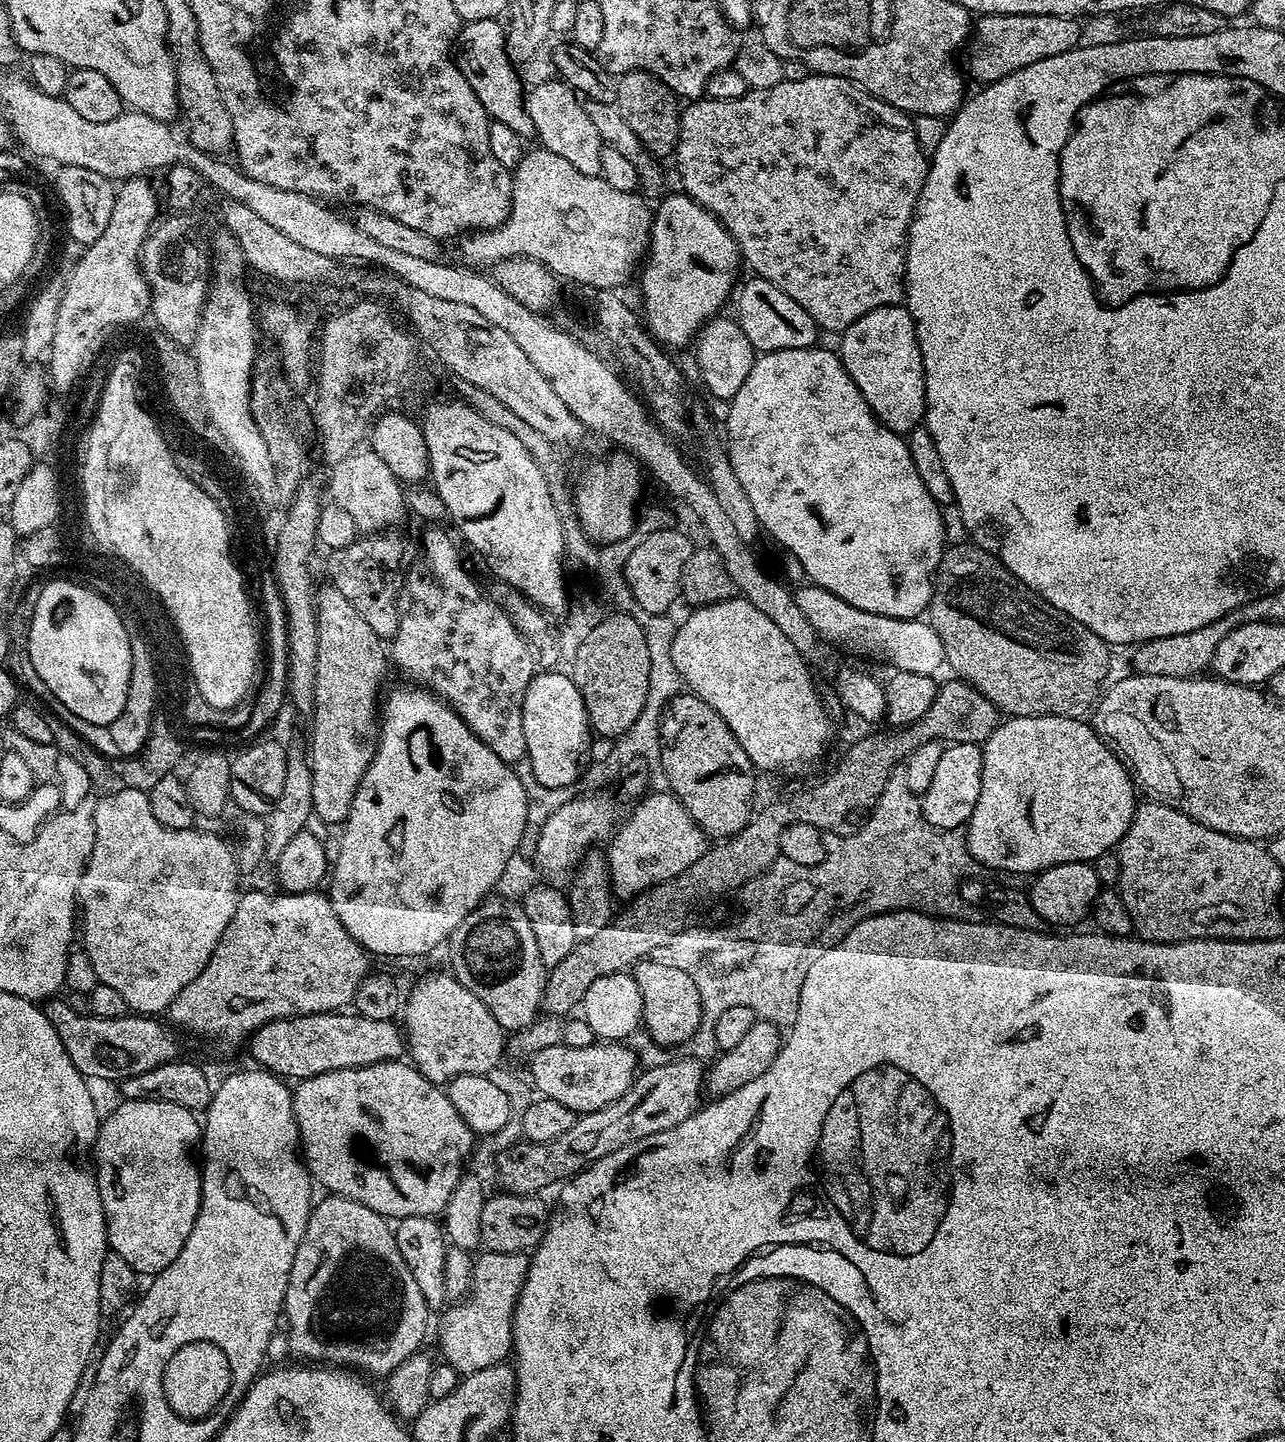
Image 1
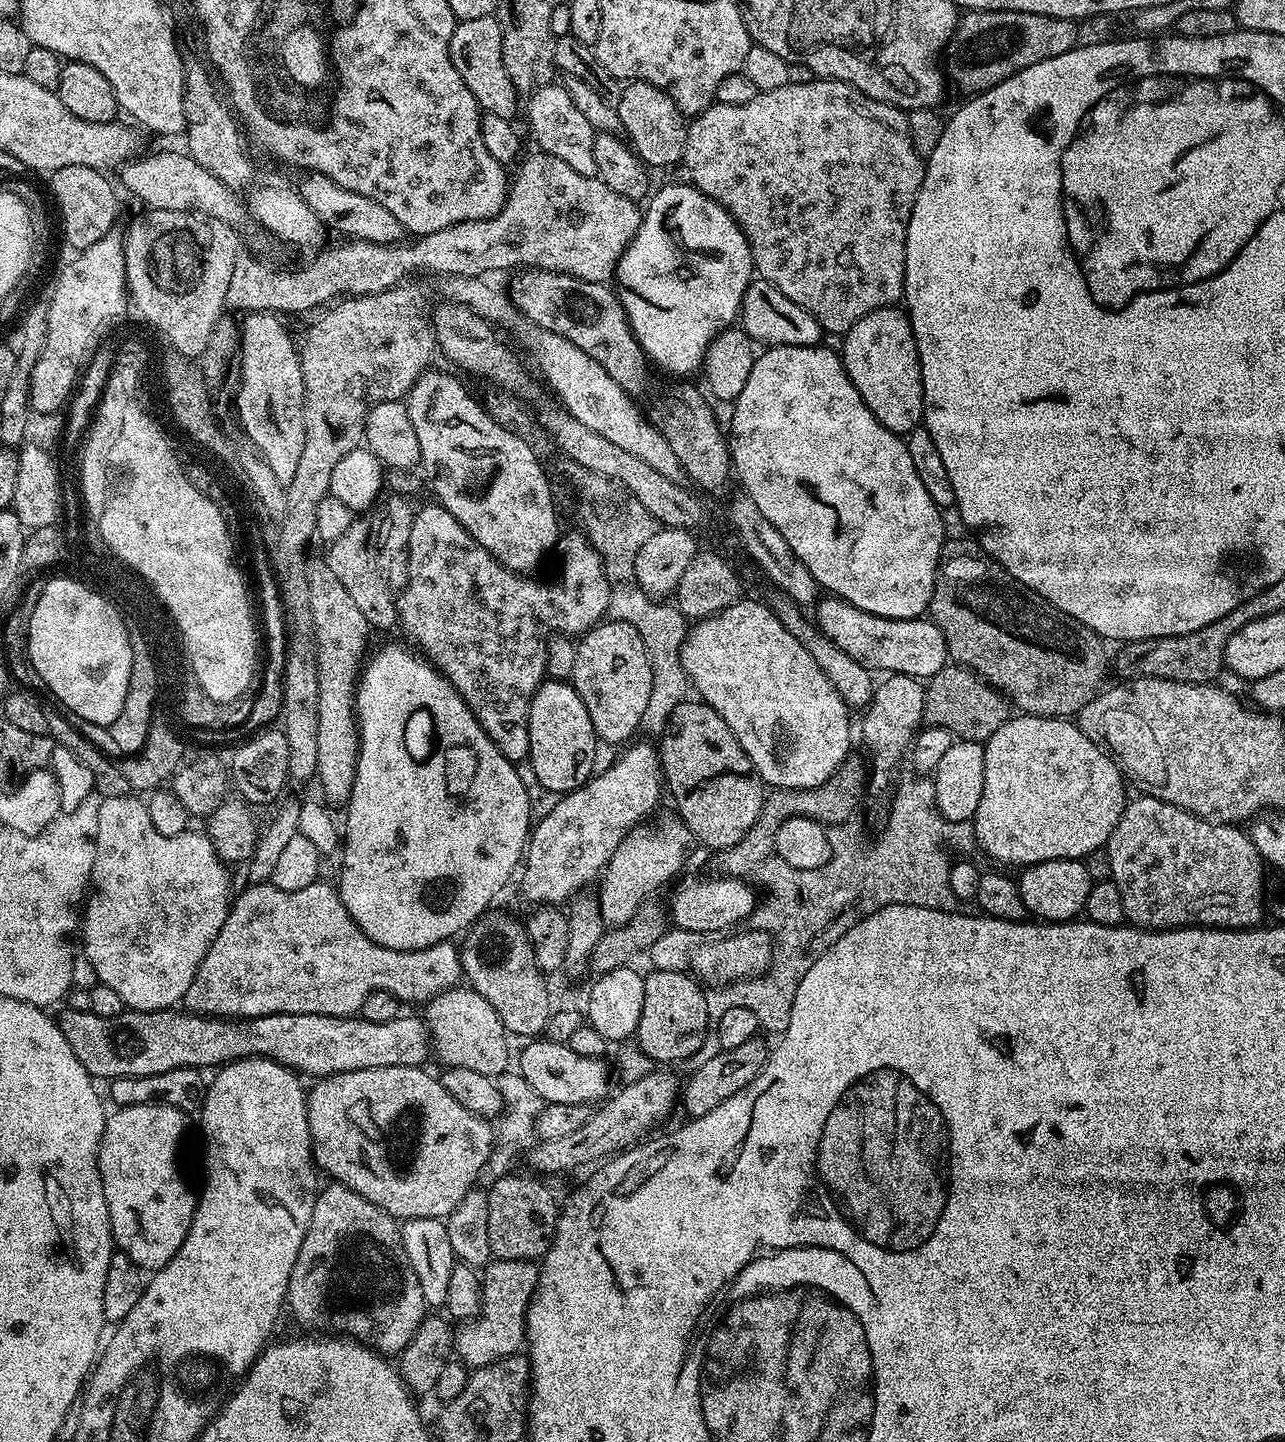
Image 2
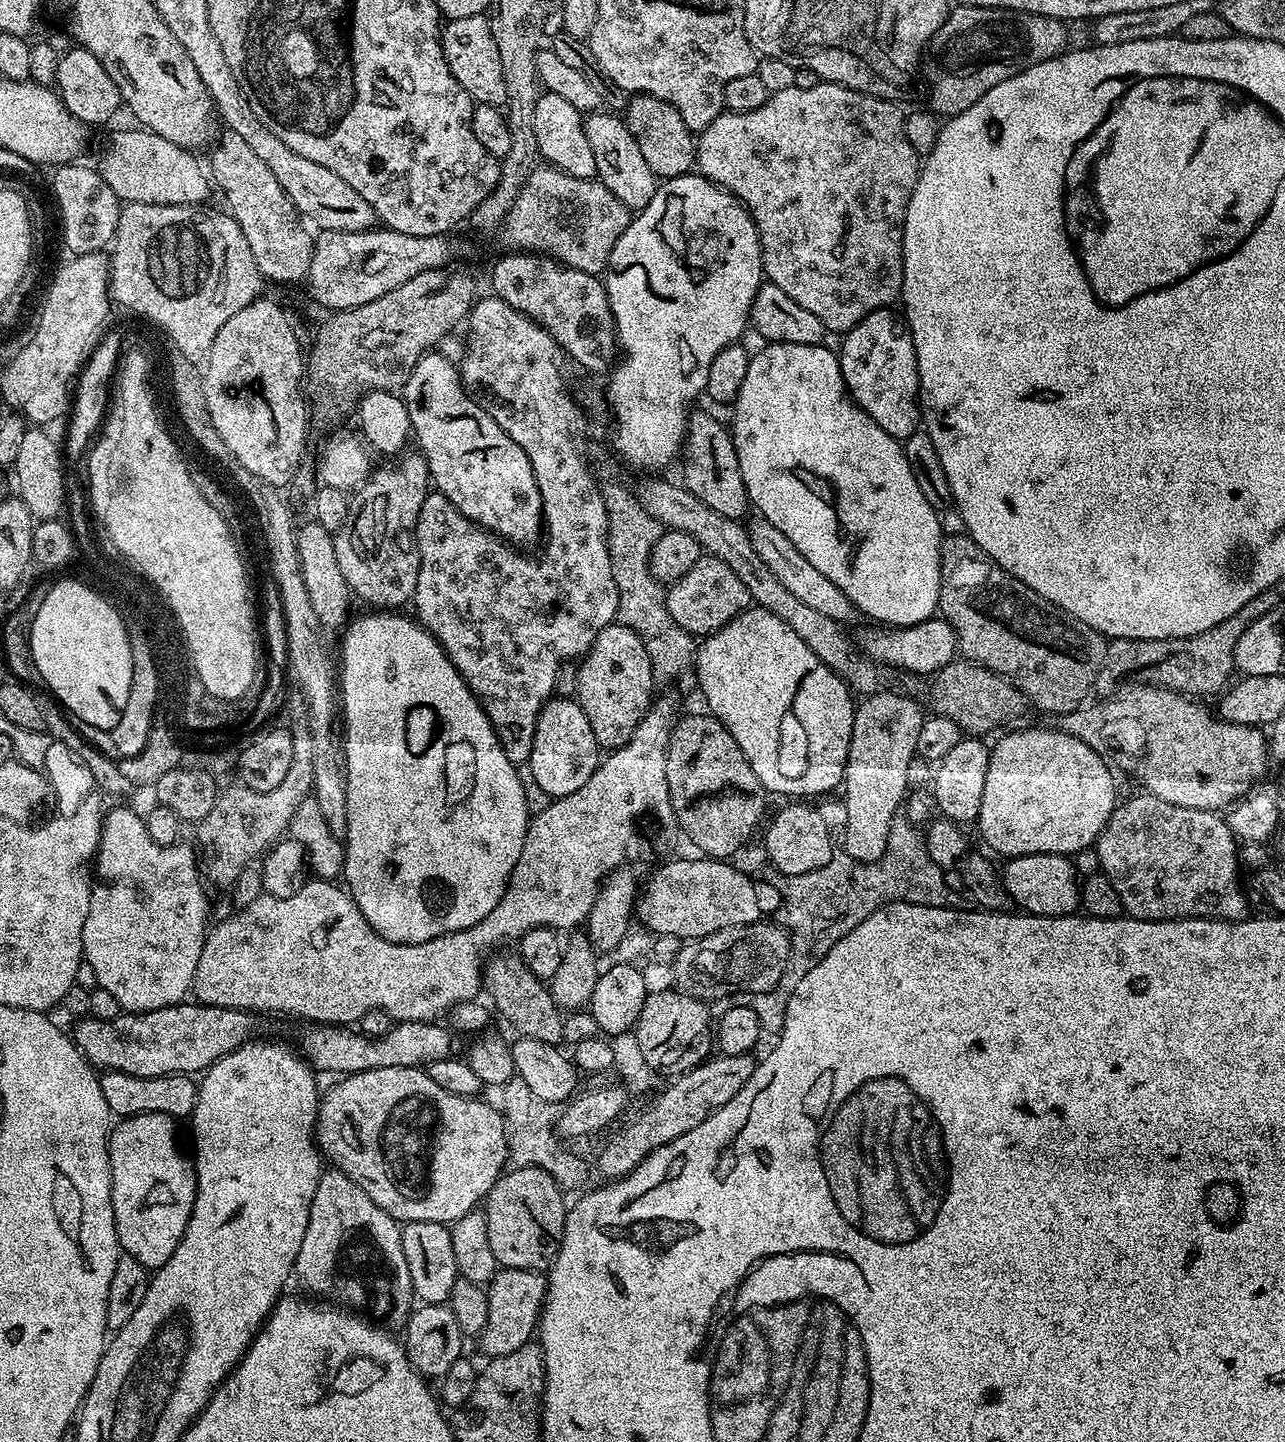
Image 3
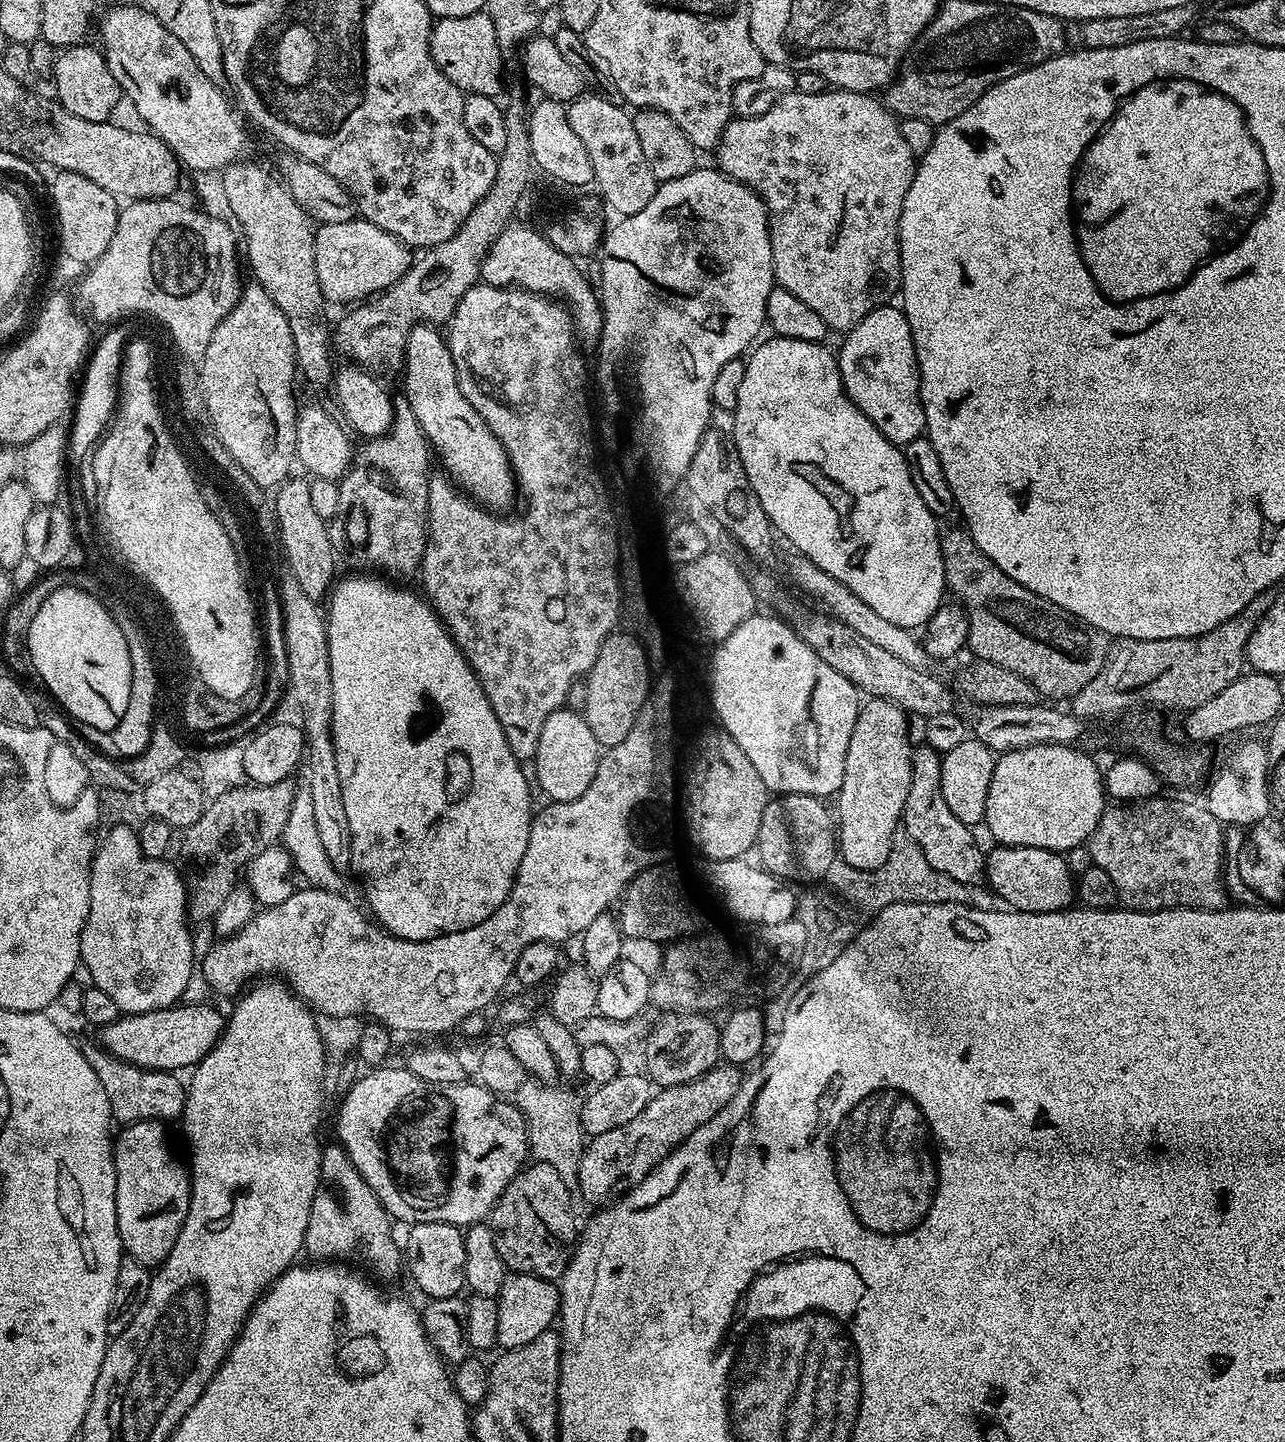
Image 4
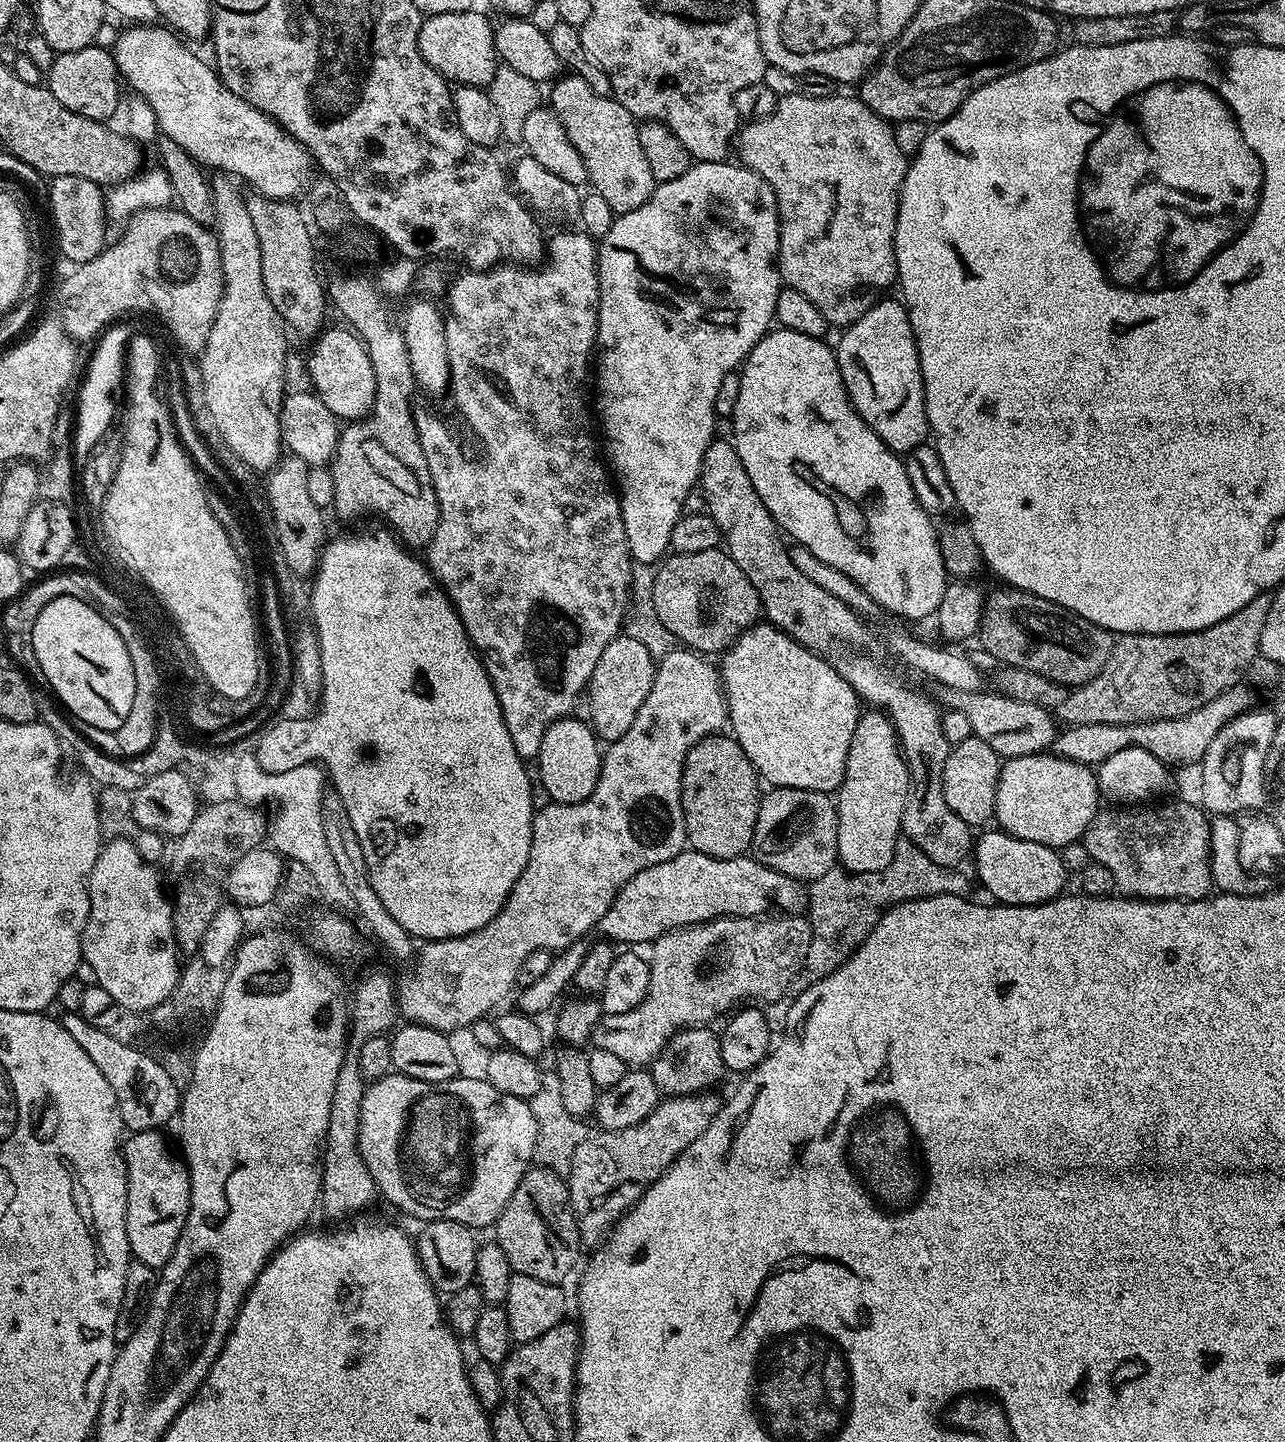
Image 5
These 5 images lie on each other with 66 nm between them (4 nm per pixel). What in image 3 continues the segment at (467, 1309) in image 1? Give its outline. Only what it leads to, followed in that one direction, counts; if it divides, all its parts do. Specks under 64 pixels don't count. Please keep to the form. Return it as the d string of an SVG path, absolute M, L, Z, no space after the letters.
M500 1268L486 1288L490 1318L478 1343L484 1347L485 1357L505 1356L529 1343L537 1335L540 1312L548 1294L547 1279L539 1271L530 1268Z

